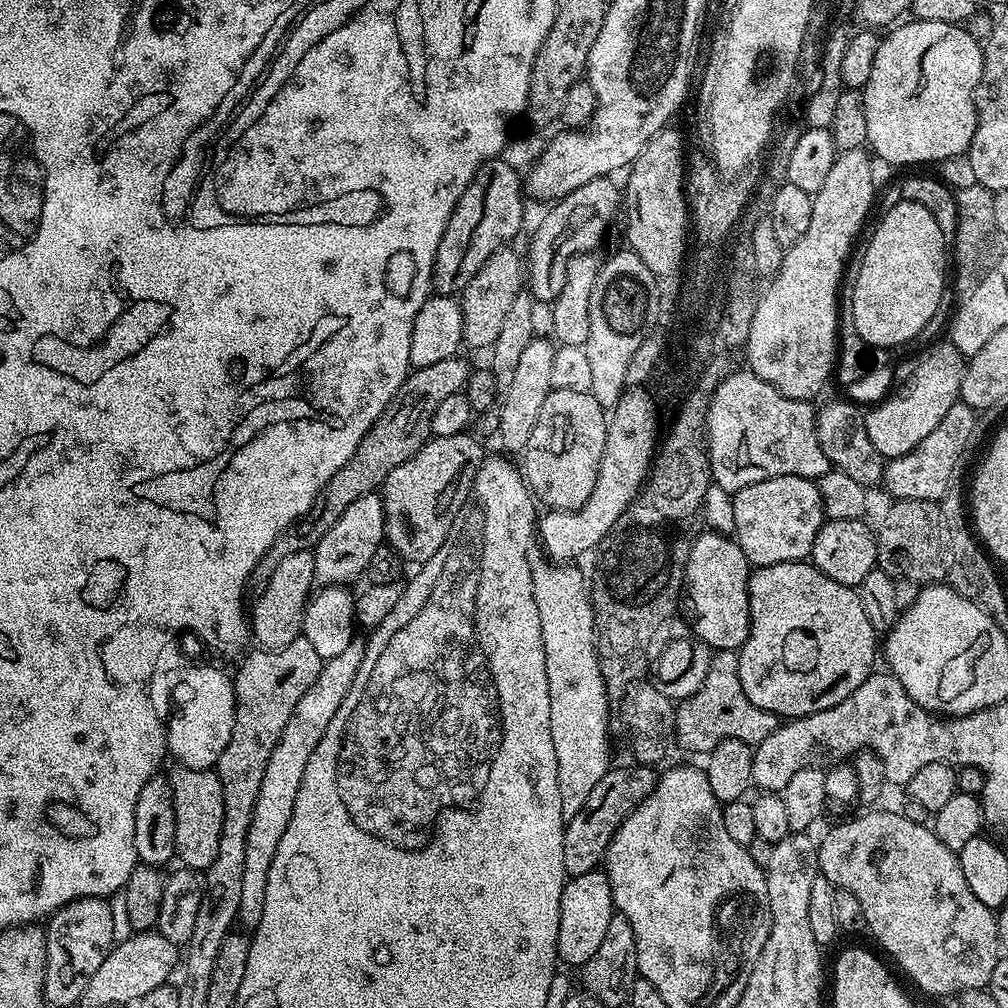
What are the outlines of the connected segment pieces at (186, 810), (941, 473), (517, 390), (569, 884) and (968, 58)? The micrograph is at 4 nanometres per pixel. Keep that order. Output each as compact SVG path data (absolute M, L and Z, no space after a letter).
M174 767L168 781L174 794L174 818L176 819L176 854L185 868L207 870L218 854L218 842L224 833L224 803L222 782L215 771Z
M958 402L950 406L950 410L946 410L946 418L942 418L942 422L938 422L932 433L914 450L910 450L910 454L902 454L902 458L887 461L882 488L892 495L891 499L941 501L953 480L957 479L956 467L976 432L976 416L977 409L971 408L969 404Z
M534 338L530 346L526 346L518 367L514 369L514 378L510 386L503 389L502 399L498 404L495 431L500 432L500 444L505 448L503 449L505 453L523 453L526 442L530 439L530 430L534 430L534 422L538 422L542 402L546 402L546 398L553 390L550 372L553 369L556 348L551 339L548 339L549 341L540 339Z
M603 870L578 874L565 879L558 918L558 942L556 954L561 961L582 966L594 958L602 938L606 938L606 929L610 927L610 918L614 915L612 906L612 887L608 873Z
M915 18L909 21L909 24L897 23L887 33L889 36L879 41L869 80L862 89L866 134L871 151L888 164L935 165L948 158L965 155L974 138L976 101L984 73L984 50L981 41L976 41L964 29L967 27L960 24L926 22Z

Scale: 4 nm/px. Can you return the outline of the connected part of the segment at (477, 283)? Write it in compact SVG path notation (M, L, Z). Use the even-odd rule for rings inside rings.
M505 246L489 258L470 278L468 285L464 287L459 297L460 309L462 310L462 330L464 331L464 344L472 348L491 349L492 343L498 338L502 322L506 318L514 298L522 290L526 280L526 268L522 263L522 256L515 252L515 247Z

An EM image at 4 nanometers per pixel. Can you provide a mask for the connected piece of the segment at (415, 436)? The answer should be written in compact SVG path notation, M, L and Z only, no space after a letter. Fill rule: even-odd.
M455 355L442 362L434 362L434 366L422 366L409 371L402 386L396 391L395 402L388 405L378 422L374 422L366 438L362 438L358 450L354 450L350 462L346 462L346 466L342 466L342 470L338 470L338 474L334 474L334 478L326 482L314 506L304 517L296 521L290 534L279 536L270 551L262 557L260 564L252 571L253 585L265 585L271 577L271 572L286 555L293 554L294 551L315 549L326 530L330 530L330 526L334 526L334 522L338 522L338 518L346 514L346 506L350 506L350 502L358 502L358 498L383 489L384 480L390 474L390 470L394 470L394 466L402 466L402 462L418 454L420 447L430 438L432 419L434 410L438 410L438 402L461 391L468 382L470 365L460 359L459 355Z

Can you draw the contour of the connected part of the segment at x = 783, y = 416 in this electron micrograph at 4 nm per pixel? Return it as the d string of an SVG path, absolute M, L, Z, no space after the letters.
M732 370L724 381L717 386L712 394L712 400L708 406L707 427L706 427L706 447L708 450L708 461L712 467L713 485L727 494L734 494L738 490L742 490L742 486L754 486L754 482L766 482L766 478L778 478L779 476L801 476L807 480L819 480L822 474L826 474L830 470L830 462L826 458L826 454L822 450L822 446L818 442L818 434L816 433L816 414L817 409L813 407L809 401L795 400L794 398L786 398L786 394L782 394L774 386L770 386L770 382L762 382L762 378L758 378L751 370Z

